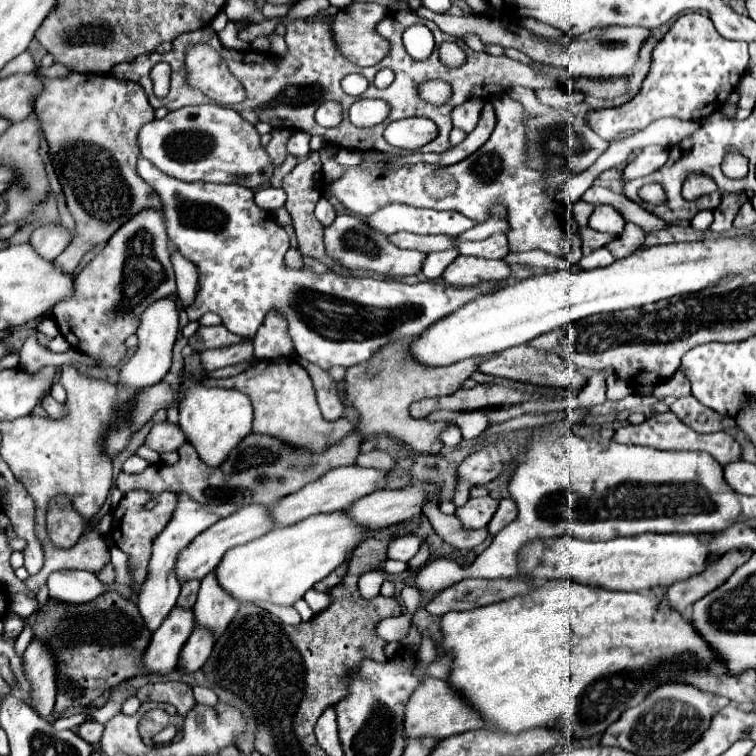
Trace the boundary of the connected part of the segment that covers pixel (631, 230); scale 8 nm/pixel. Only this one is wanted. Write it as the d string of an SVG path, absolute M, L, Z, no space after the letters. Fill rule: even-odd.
M627 223L627 229L623 231L623 235L617 239L617 247L611 247L611 253L617 253L617 249L625 247L627 255L633 255L633 251L643 243L643 233L635 223Z

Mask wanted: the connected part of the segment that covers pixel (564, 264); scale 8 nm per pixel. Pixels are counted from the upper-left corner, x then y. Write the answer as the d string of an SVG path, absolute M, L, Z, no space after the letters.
M527 251L527 253L509 253L505 257L507 263L521 263L527 267L541 267L541 269L569 269L569 261L549 255L545 251Z

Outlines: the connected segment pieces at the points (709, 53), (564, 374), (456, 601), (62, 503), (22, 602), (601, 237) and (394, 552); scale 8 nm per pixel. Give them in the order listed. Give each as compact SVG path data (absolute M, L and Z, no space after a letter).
M685 13L655 47L651 73L647 75L641 93L619 109L593 109L587 123L599 137L613 141L621 131L643 129L661 117L699 121L723 107L747 69L749 51L745 41L729 41L721 37L707 15Z
M529 345L511 347L499 353L497 357L485 361L479 369L483 373L515 381L553 379L549 381L549 385L559 385L559 387L575 385L575 391L579 391L587 383L583 375L573 371L565 361L561 361L561 357L555 357L555 353L539 353Z
M463 579L437 593L437 597L431 599L425 609L431 615L445 615L447 611L467 611L515 597L519 593L527 593L531 589L533 583L525 583L521 579Z
M55 497L47 513L47 531L51 533L51 541L67 549L81 537L83 529L85 521L75 513L75 509L71 509L71 503L65 497Z
M15 593L15 595L9 597L9 609L15 611L17 615L21 615L21 617L29 617L31 613L35 613L37 601L35 601L35 597L29 597L29 595L23 595L23 593Z
M581 227L579 235L581 235L581 241L583 241L583 245L581 245L583 255L589 255L589 253L593 253L595 249L601 249L601 247L605 247L607 243L611 243L611 241L615 239L613 235L609 235L609 233L599 233L599 231L591 229L591 227Z
M405 533L395 537L395 541L391 541L389 549L387 549L387 557L389 559L397 559L397 561L409 561L421 547L421 537L413 535L413 533Z

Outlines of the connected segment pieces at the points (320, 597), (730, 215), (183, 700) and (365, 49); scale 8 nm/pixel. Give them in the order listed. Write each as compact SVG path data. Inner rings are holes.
M311 589L311 591L307 591L305 593L305 597L303 597L305 601L307 601L307 605L317 613L317 611L323 611L325 607L327 607L327 601L329 601L329 593L317 593L315 589Z
M731 193L731 195L725 195L721 205L715 209L715 221L711 223L709 231L713 233L727 233L731 231L731 223L739 211L739 207L747 201L747 195L745 193Z
M159 681L147 683L137 691L141 701L157 701L157 703L171 703L177 707L177 715L183 717L187 711L195 707L195 697L191 685L183 681Z
M353 3L341 9L331 25L331 35L343 57L360 66L369 67L379 63L390 51L389 42L376 32L376 25L387 15L387 9L377 3Z

